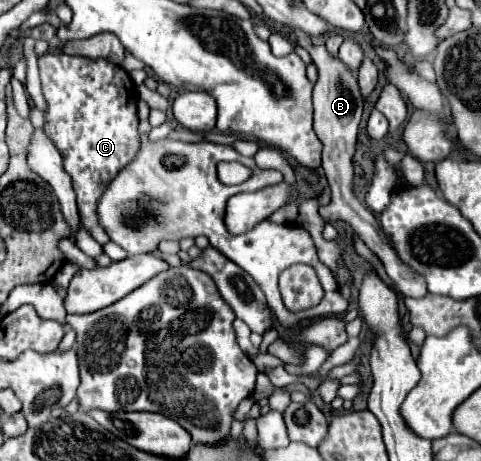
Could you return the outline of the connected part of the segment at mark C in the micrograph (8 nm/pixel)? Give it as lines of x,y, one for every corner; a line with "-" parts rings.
44,54
38,58
42,92
48,102
44,132
64,158
64,168
72,176
78,196
78,210
86,230
100,242
108,244
100,222
96,222
96,202
104,186
132,162
140,150
136,86
128,72
108,60
90,60
84,56

